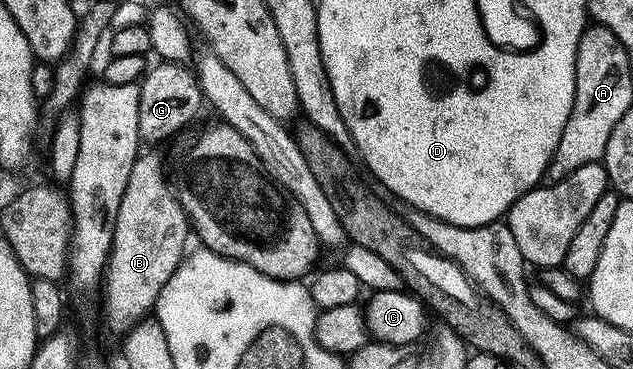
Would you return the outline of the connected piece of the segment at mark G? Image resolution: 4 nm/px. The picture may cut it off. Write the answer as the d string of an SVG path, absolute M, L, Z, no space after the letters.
M164 61L146 70L139 86L139 133L146 144L161 143L177 135L203 106L203 96L196 74L186 64Z

